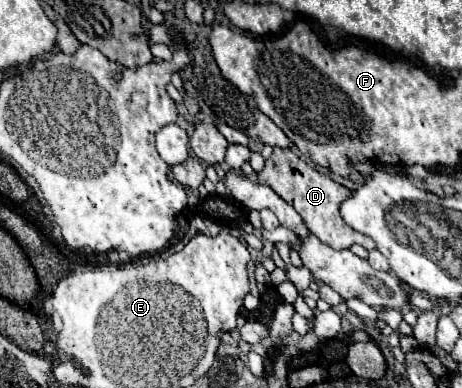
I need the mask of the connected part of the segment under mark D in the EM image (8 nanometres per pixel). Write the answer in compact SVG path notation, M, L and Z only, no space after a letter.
M273 148L273 156L265 162L265 168L259 172L259 184L267 184L271 186L285 202L289 202L299 214L301 218L307 222L309 230L327 246L335 248L335 250L345 250L351 244L361 244L367 250L375 248L375 242L361 234L355 232L351 226L347 226L339 214L339 204L343 204L343 200L347 200L347 196L351 196L351 190L339 182L335 182L333 178L321 174L319 170L315 170L313 166L309 166L307 162L303 162L295 152L291 152L289 148Z

